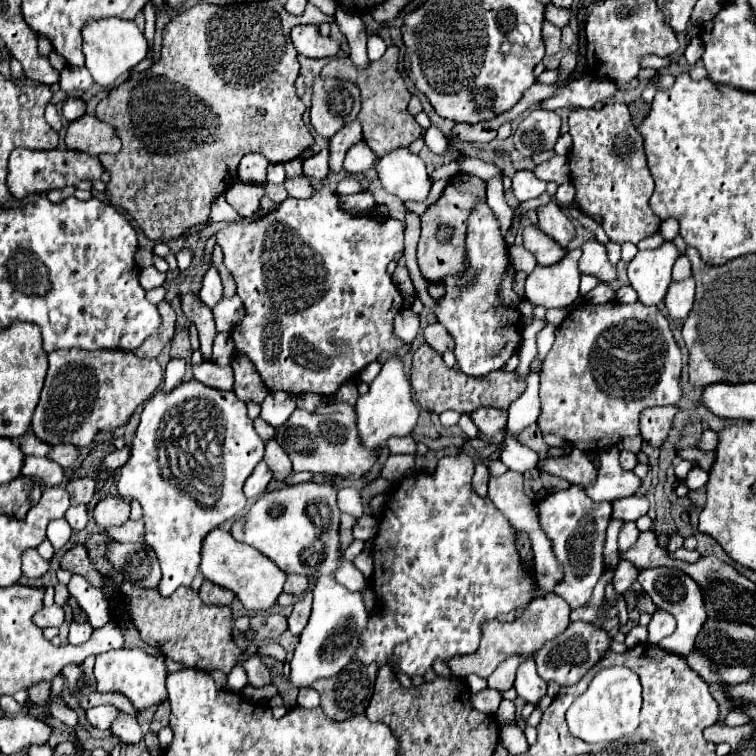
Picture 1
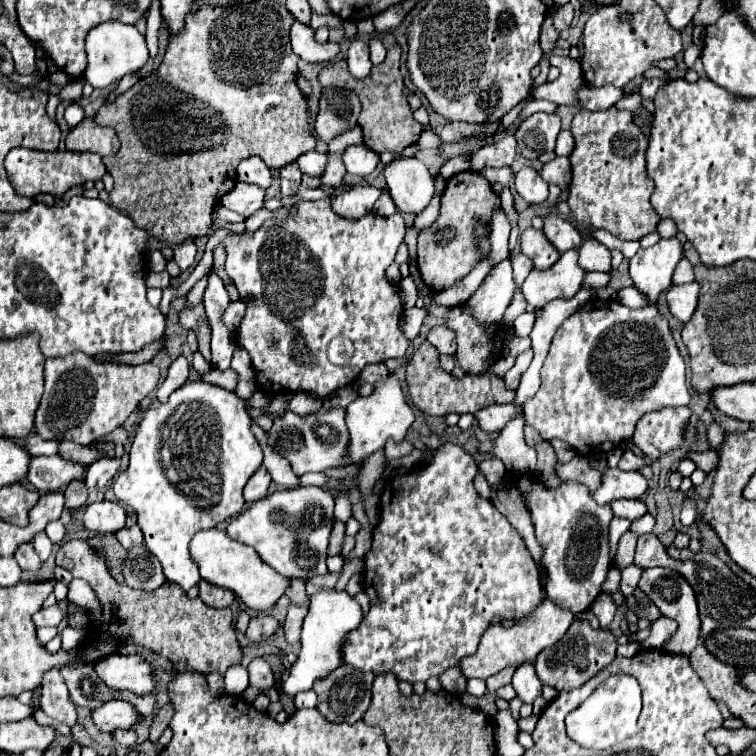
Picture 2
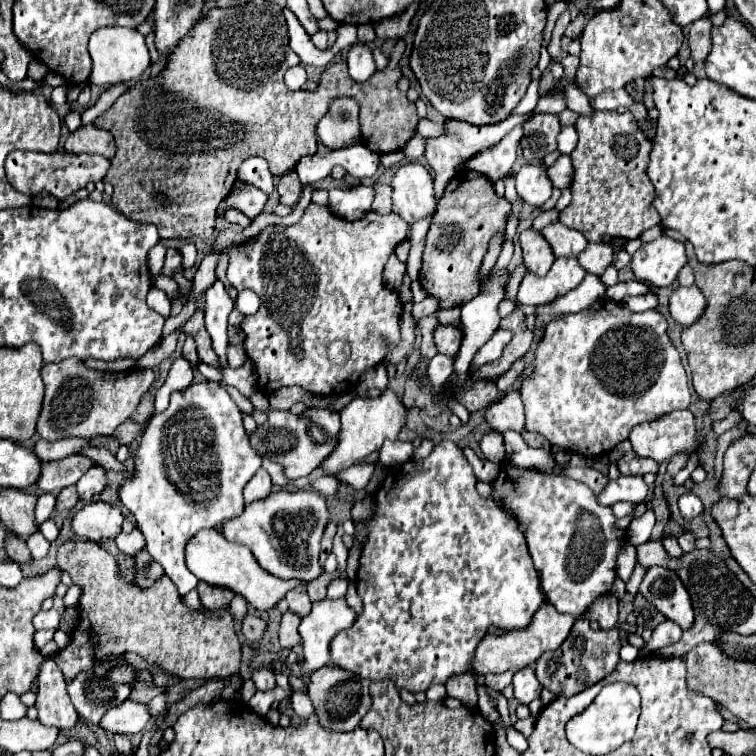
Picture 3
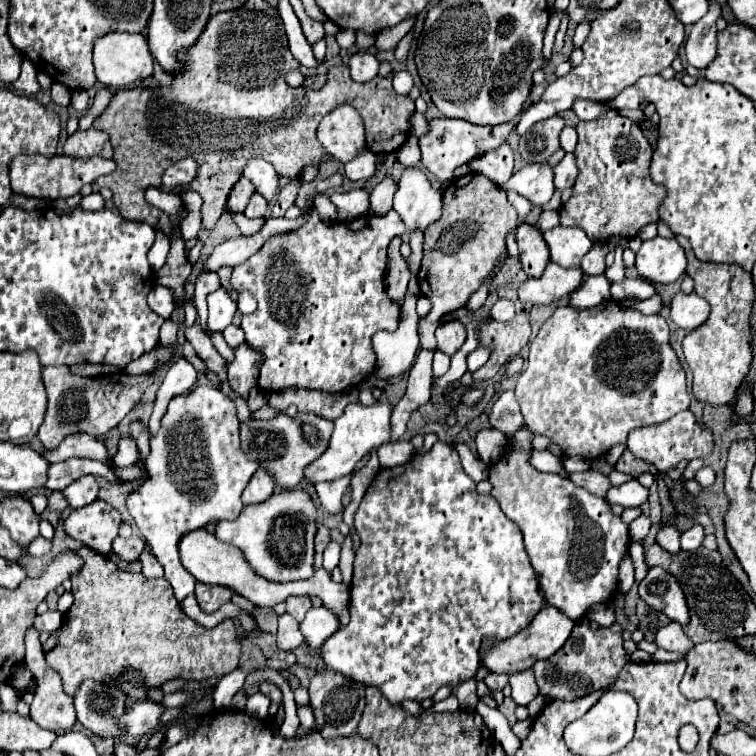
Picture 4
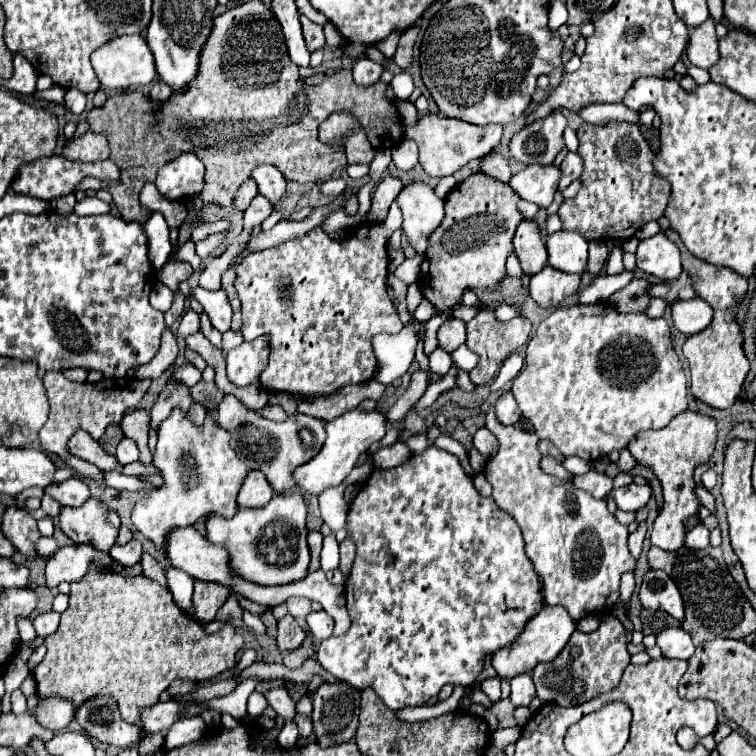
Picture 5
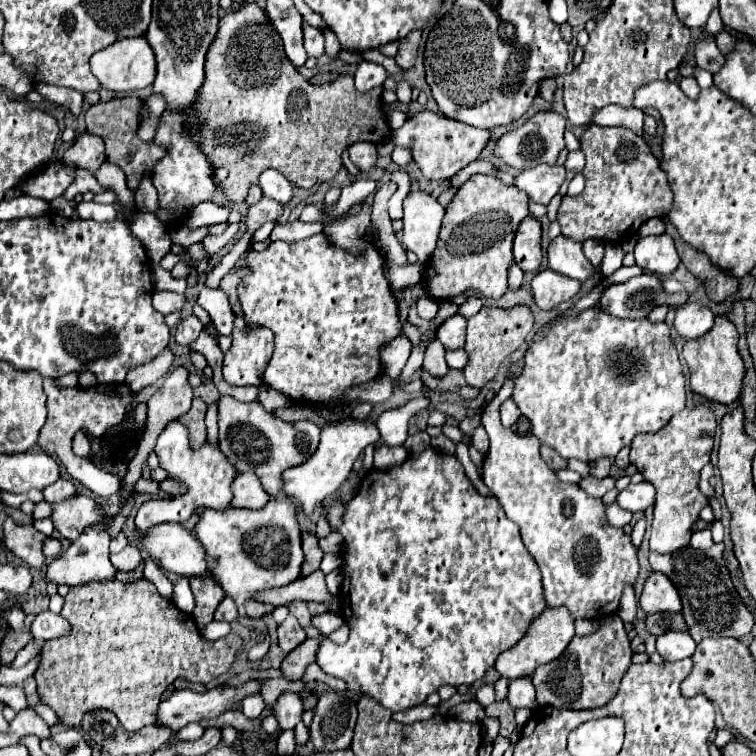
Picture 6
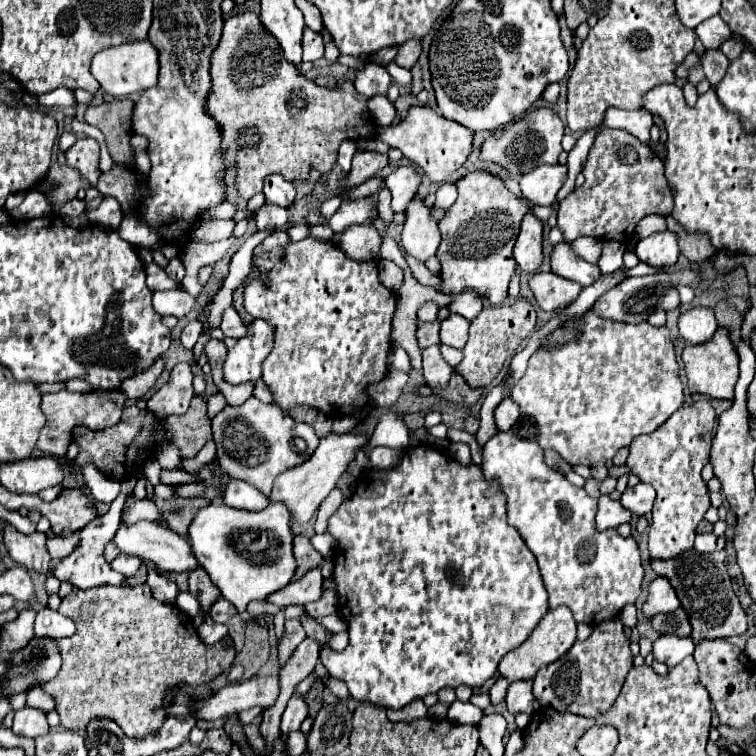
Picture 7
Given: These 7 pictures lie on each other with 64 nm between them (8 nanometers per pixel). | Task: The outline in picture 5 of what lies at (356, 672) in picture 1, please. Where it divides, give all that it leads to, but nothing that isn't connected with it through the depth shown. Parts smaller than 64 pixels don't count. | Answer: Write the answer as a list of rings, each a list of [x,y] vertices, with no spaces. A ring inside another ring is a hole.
[[[322,682],[312,694],[312,722],[322,746],[350,742],[358,728],[360,690],[344,682]]]

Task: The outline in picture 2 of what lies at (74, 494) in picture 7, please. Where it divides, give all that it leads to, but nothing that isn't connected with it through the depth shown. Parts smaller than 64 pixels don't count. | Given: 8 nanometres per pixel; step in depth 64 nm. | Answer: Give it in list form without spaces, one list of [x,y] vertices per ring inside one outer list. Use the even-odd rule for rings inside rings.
[[[110,500],[94,502],[84,512],[84,524],[90,532],[96,534],[116,532],[126,524],[126,510],[118,502],[110,502]]]

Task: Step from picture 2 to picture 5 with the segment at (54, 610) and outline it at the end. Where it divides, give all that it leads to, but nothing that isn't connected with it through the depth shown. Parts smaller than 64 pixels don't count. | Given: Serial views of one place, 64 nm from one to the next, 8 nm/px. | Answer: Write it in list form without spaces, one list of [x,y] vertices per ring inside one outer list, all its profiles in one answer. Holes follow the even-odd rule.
[[[46,612],[46,614],[36,616],[32,622],[34,622],[34,628],[36,628],[38,636],[46,638],[46,636],[50,636],[50,634],[54,634],[58,630],[60,614],[58,612]]]

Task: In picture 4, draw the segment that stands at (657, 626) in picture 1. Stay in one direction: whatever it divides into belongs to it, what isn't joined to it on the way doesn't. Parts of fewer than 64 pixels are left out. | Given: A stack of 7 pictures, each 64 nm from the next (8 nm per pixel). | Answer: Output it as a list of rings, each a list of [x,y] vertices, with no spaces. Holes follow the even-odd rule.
[[[670,622],[670,624],[662,626],[656,632],[656,640],[654,642],[656,642],[658,648],[672,650],[672,652],[682,652],[682,650],[688,650],[692,646],[692,642],[686,638],[682,626],[676,624],[676,622]]]

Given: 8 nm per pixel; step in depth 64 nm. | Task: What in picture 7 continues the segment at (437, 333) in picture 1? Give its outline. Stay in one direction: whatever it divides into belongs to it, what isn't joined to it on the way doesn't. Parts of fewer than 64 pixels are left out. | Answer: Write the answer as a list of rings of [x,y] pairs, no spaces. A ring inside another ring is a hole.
[[[450,314],[440,326],[440,342],[452,348],[464,348],[468,340],[468,326],[470,322],[464,316]]]

